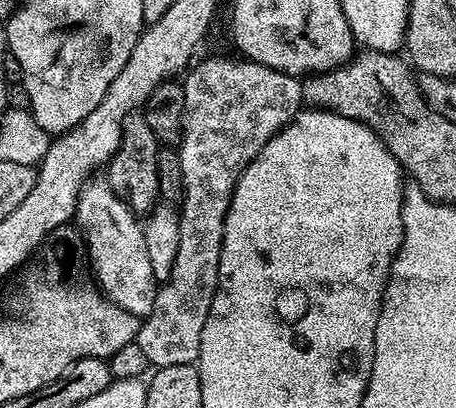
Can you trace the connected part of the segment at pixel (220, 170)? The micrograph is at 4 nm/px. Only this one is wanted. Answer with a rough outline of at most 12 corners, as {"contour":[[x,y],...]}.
{"contour":[[246,58],[181,80],[184,195],[171,277],[137,337],[198,361],[233,190],[304,107]]}

